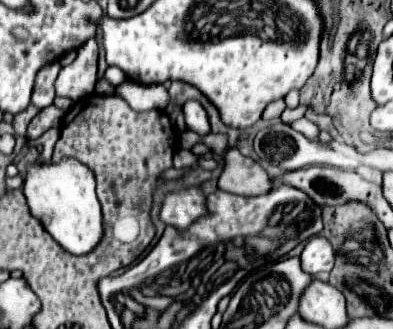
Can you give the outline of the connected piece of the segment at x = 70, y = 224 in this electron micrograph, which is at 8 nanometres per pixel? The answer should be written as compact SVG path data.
M76 158L60 162L34 162L24 172L22 194L30 214L42 222L46 232L70 254L88 254L102 238L102 212L94 190L94 176L88 166Z

